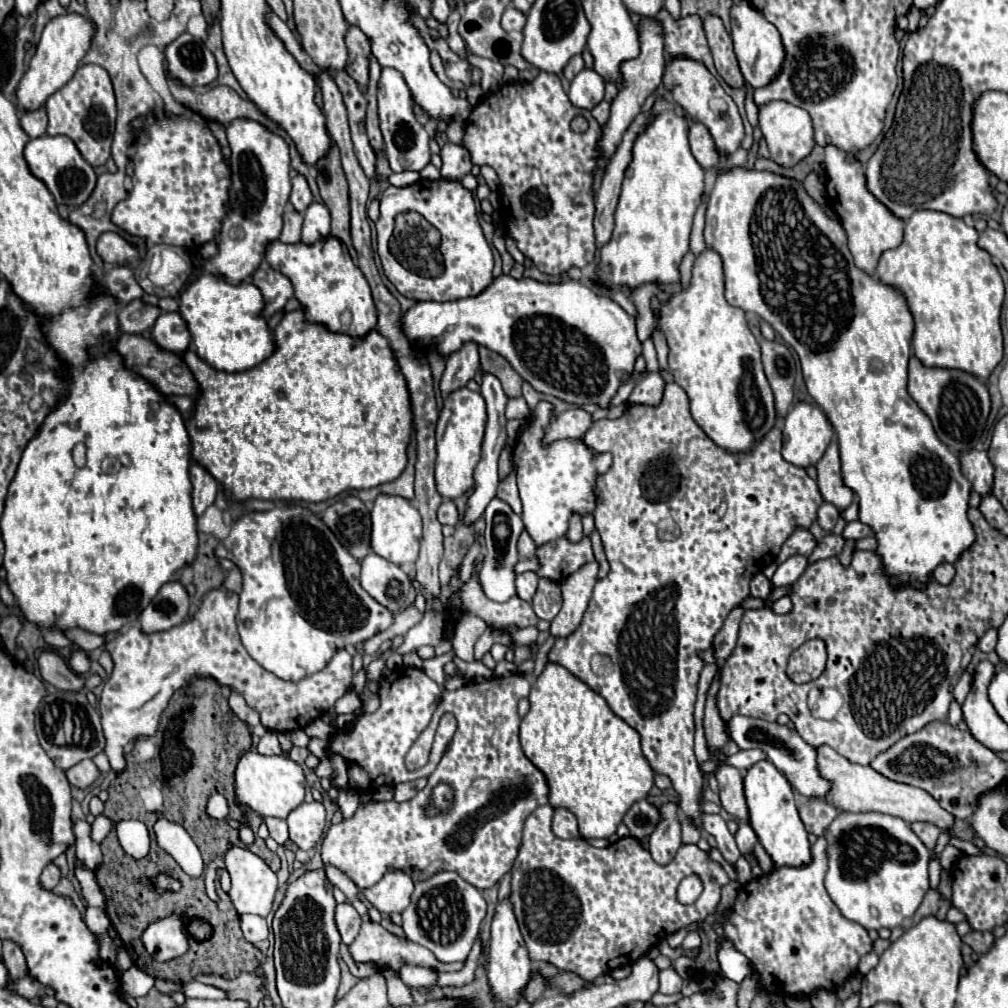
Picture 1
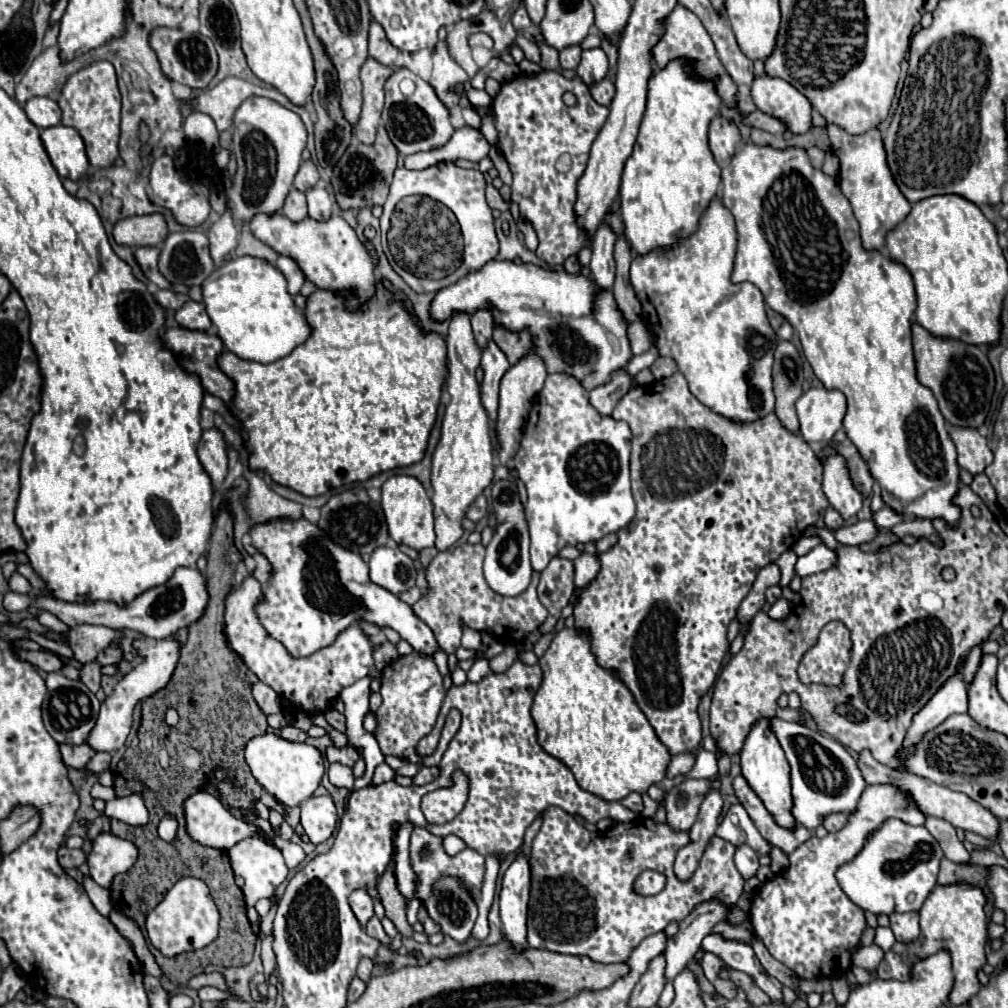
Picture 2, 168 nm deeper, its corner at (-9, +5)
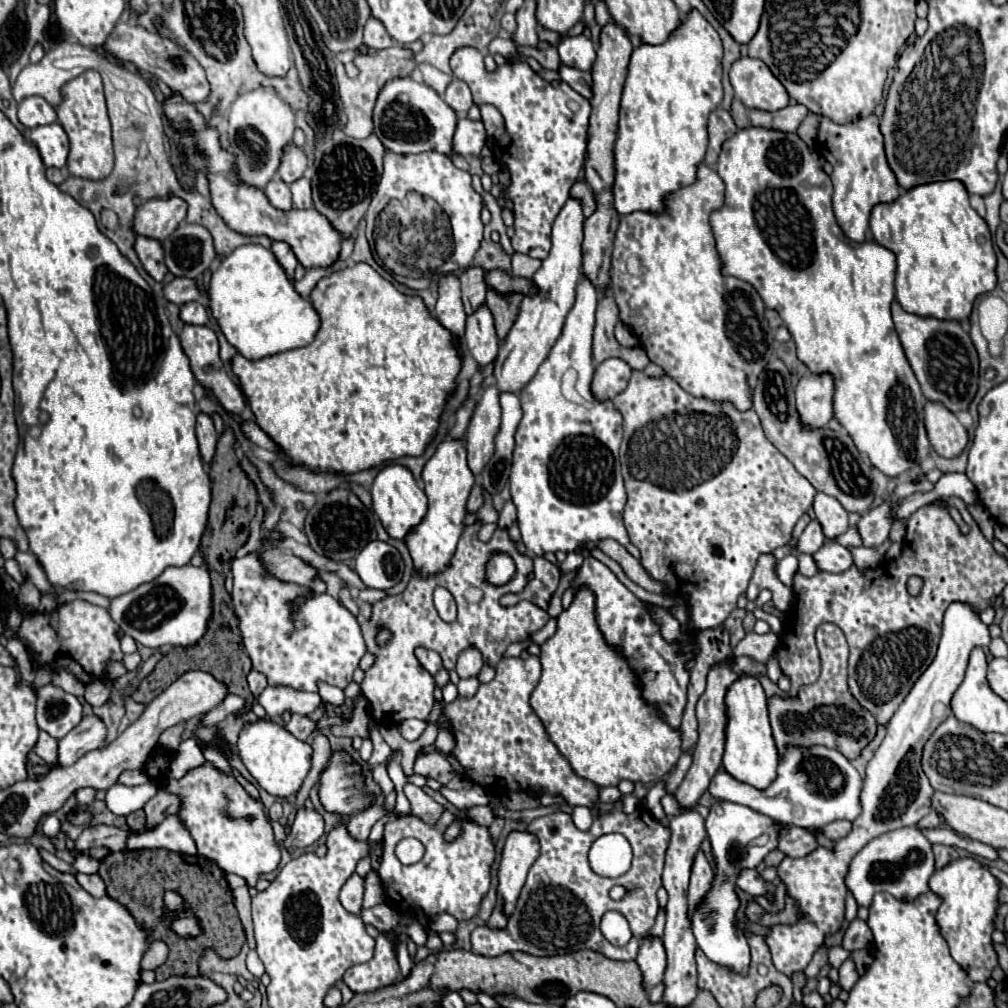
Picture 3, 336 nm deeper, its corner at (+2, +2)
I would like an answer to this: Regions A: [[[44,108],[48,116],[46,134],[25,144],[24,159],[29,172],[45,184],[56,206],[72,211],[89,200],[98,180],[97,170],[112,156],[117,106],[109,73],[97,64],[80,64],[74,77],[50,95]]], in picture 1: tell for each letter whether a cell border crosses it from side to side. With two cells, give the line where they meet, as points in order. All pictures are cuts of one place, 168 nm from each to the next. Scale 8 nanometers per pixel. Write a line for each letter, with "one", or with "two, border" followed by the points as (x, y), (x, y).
A: two, border (46, 134), (62, 134), (66, 136), (75, 145), (80, 154), (97, 169)

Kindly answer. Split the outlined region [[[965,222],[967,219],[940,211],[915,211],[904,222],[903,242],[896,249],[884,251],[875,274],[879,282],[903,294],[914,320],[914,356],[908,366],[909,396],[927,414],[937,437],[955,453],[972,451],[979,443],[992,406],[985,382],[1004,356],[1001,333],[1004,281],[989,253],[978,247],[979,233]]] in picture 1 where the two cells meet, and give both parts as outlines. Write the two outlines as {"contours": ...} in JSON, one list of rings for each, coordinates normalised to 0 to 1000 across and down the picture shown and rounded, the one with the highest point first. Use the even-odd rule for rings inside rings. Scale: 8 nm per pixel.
{"contours":[[[[908,209],[897,220],[896,240],[889,247],[877,249],[870,262],[868,276],[887,285],[899,297],[907,317],[905,350],[917,364],[948,366],[972,375],[982,374],[995,356],[993,304],[996,301],[996,279],[979,249],[971,246],[971,231],[959,217],[944,215],[933,209]]],[[[905,353],[901,363],[901,389],[912,405],[920,411],[928,431],[940,445],[955,449],[967,445],[983,410],[983,396],[975,377],[948,366],[917,364]]]]}

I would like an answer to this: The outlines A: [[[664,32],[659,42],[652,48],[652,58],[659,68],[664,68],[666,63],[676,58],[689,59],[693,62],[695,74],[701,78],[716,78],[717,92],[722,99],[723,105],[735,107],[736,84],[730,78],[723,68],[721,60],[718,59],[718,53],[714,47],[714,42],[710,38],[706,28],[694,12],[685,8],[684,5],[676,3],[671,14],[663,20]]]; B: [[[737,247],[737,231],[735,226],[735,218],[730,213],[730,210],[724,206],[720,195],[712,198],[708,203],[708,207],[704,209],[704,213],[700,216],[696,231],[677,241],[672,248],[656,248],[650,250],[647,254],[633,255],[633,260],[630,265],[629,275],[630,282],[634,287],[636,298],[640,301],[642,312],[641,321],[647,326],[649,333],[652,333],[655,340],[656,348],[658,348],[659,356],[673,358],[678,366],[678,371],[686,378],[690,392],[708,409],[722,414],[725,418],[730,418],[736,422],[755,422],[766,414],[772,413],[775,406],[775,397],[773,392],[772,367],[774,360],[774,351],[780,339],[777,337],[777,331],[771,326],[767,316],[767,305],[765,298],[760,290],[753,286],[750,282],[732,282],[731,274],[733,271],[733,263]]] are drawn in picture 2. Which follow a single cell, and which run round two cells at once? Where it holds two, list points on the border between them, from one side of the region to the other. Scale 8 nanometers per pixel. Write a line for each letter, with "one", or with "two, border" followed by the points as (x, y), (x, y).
A: one
B: one

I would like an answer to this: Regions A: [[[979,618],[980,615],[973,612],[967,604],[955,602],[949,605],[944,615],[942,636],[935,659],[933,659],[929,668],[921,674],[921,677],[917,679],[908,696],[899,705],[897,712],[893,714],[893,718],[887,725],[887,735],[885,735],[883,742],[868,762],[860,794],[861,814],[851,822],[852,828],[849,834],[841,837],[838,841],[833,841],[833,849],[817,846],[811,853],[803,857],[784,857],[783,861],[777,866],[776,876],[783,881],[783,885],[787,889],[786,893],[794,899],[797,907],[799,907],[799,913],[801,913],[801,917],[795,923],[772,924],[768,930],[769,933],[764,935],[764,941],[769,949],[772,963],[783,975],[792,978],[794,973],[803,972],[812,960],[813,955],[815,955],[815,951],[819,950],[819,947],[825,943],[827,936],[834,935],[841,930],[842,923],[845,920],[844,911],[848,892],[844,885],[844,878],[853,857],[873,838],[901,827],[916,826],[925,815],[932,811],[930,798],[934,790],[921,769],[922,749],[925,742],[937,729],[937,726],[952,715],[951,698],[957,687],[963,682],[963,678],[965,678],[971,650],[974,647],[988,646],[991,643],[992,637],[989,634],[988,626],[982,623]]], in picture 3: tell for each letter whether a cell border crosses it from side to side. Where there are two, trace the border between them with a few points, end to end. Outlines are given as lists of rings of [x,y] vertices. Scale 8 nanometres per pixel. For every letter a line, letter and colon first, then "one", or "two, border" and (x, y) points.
A: one

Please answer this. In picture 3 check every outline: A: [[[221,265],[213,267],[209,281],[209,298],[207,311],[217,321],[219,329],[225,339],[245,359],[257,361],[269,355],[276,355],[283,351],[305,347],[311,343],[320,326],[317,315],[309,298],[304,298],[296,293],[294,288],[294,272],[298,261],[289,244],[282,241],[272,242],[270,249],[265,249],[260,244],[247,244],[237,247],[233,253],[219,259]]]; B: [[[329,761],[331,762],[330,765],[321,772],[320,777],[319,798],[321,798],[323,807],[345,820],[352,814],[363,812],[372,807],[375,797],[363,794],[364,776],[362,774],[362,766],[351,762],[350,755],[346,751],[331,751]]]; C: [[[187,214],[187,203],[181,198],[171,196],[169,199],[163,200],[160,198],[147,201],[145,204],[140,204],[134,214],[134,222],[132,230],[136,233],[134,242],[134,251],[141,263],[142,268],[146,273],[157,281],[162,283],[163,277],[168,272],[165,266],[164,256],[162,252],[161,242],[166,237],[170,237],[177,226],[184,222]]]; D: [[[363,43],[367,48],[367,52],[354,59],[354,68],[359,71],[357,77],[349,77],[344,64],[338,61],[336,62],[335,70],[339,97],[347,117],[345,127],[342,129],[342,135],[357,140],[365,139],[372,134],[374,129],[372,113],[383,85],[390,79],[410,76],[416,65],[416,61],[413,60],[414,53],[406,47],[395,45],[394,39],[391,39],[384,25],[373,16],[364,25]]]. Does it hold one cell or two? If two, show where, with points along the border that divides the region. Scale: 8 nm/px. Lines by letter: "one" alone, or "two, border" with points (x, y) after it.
A: two, border (270, 249), (274, 258), (284, 270), (285, 275), (293, 282)
B: one
C: two, border (136, 235), (140, 234), (155, 238), (160, 242)
D: two, border (394, 45), (382, 49), (369, 47), (367, 49)

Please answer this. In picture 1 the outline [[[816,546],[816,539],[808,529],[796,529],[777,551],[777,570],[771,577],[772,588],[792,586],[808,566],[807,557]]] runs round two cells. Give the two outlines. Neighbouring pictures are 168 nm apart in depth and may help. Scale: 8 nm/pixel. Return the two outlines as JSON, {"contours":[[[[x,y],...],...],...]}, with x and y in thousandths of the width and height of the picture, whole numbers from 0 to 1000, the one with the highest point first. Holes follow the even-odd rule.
{"contours":[[[[790,525],[785,533],[777,539],[775,546],[771,547],[769,557],[774,560],[787,553],[787,551],[797,551],[803,553],[810,542],[810,535],[802,525]]],[[[787,551],[783,555],[772,560],[771,565],[765,572],[766,583],[786,581],[799,564],[801,564],[802,556],[797,551]]]]}

